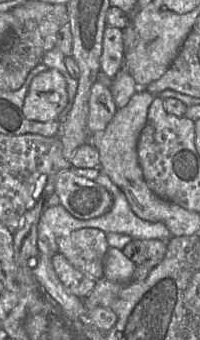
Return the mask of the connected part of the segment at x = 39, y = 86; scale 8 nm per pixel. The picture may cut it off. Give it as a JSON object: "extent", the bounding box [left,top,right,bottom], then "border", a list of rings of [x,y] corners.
{"extent":[21,68,67,122],"border":[[[48,68],[33,78],[21,110],[29,120],[48,122],[56,120],[67,103],[64,76],[57,69]]]}

